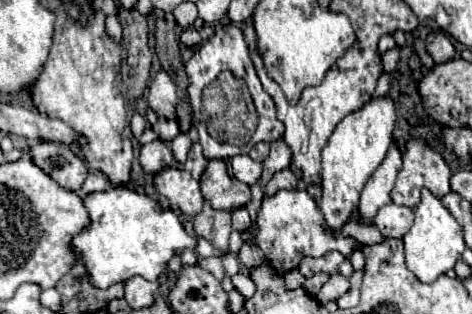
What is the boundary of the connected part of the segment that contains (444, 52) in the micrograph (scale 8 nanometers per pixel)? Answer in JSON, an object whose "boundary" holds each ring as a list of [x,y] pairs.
{"boundary":[[[431,32],[425,38],[425,46],[427,46],[427,52],[431,54],[431,58],[435,60],[435,64],[443,64],[455,56],[455,48],[445,32]]]}

